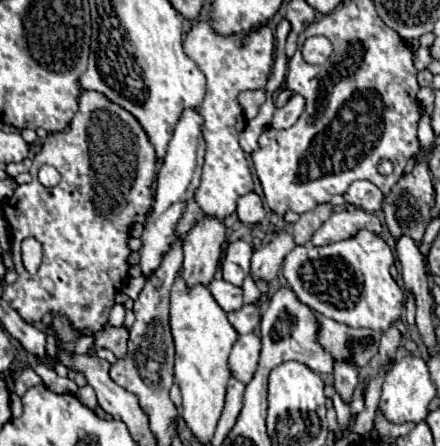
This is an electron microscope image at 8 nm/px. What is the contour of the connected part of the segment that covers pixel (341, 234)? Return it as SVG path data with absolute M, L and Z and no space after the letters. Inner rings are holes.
M351 207L345 211L335 211L323 225L321 229L313 235L311 243L313 245L331 245L335 241L351 239L359 231L371 231L375 235L381 235L381 223L373 213L367 213L363 209Z

